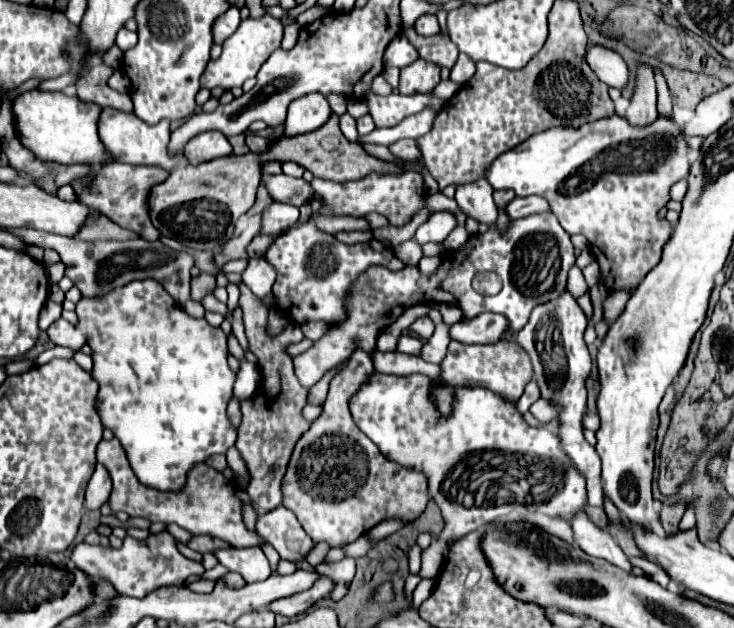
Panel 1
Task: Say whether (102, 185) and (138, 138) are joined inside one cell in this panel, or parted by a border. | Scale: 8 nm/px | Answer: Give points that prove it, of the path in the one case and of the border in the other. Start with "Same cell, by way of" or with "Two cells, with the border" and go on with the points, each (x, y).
Two cells, with the border (111, 160), (113, 162), (120, 162), (132, 165), (163, 167), (165, 168), (165, 170), (170, 171)

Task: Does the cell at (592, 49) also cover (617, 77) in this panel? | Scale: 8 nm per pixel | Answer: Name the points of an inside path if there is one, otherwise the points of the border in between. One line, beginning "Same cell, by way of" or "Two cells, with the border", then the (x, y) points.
Same cell, by way of (608, 64)

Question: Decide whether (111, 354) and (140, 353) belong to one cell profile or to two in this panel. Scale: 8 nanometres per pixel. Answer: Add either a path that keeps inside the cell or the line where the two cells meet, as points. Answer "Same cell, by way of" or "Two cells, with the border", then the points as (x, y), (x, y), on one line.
Same cell, by way of (125, 353)

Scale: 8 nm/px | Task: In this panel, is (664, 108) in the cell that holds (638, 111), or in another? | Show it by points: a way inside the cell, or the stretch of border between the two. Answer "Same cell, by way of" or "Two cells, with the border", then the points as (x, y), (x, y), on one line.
Two cells, with the border (654, 71), (654, 79), (656, 82), (656, 89), (658, 94), (658, 113)

